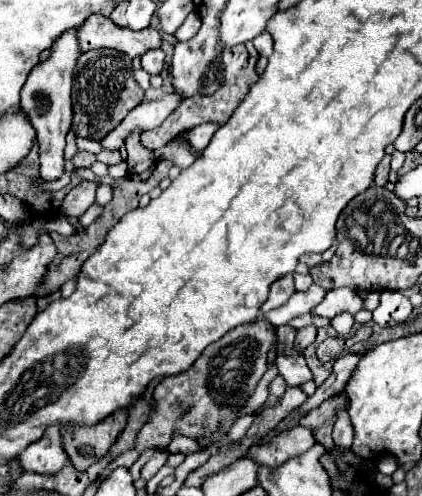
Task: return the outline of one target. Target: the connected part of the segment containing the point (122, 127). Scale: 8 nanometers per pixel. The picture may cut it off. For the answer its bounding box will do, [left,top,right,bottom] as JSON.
[100,92,180,150]

